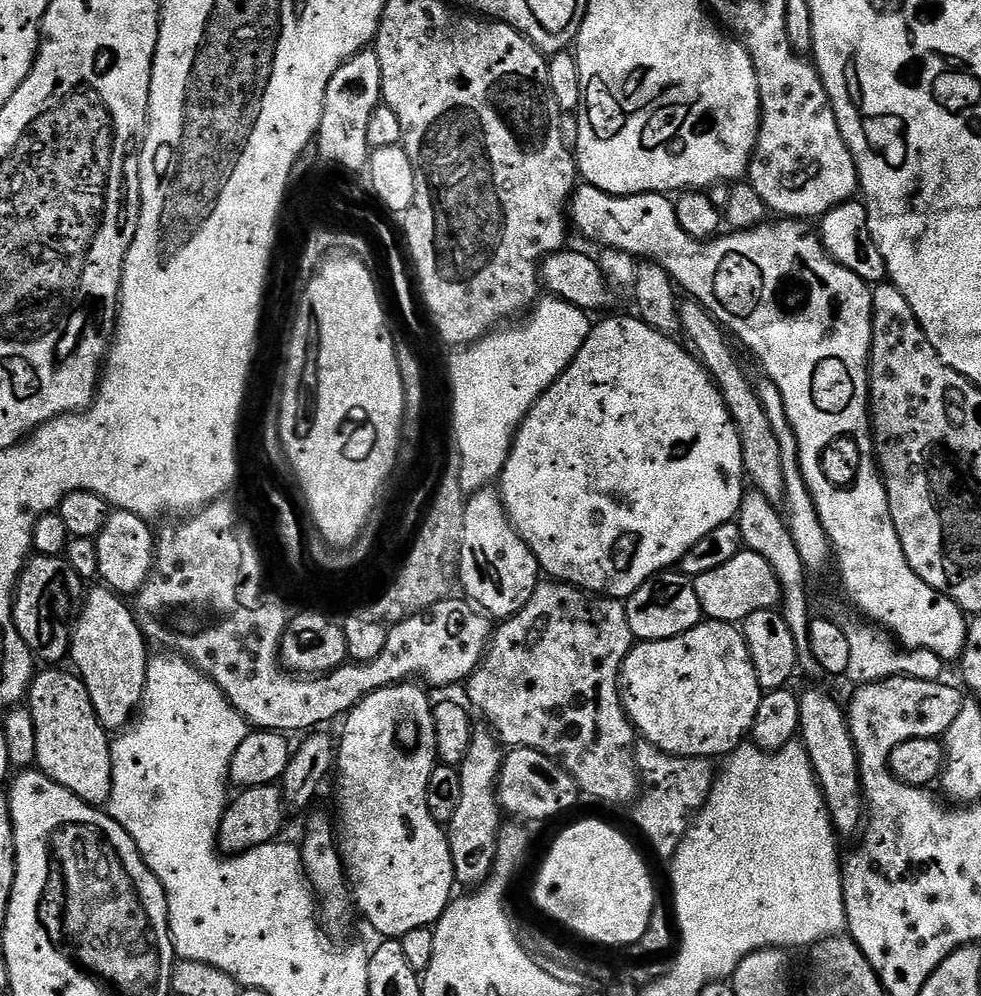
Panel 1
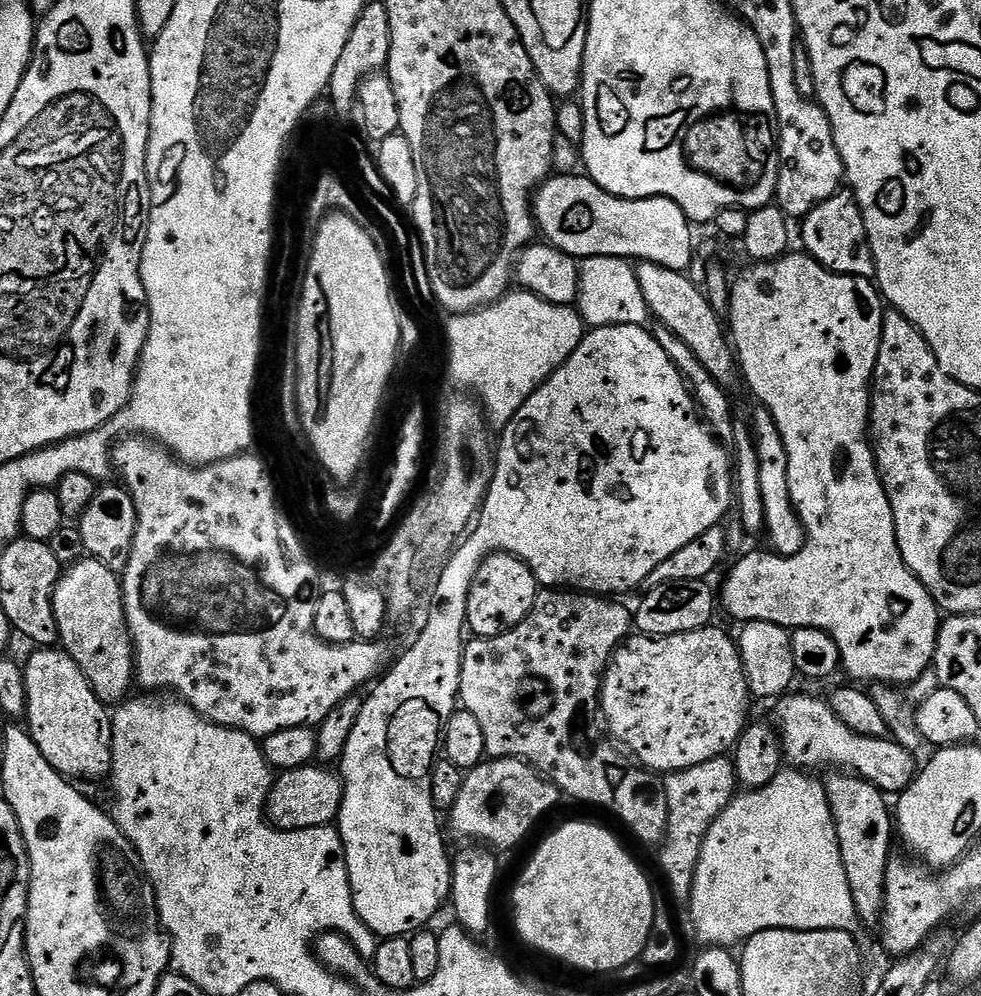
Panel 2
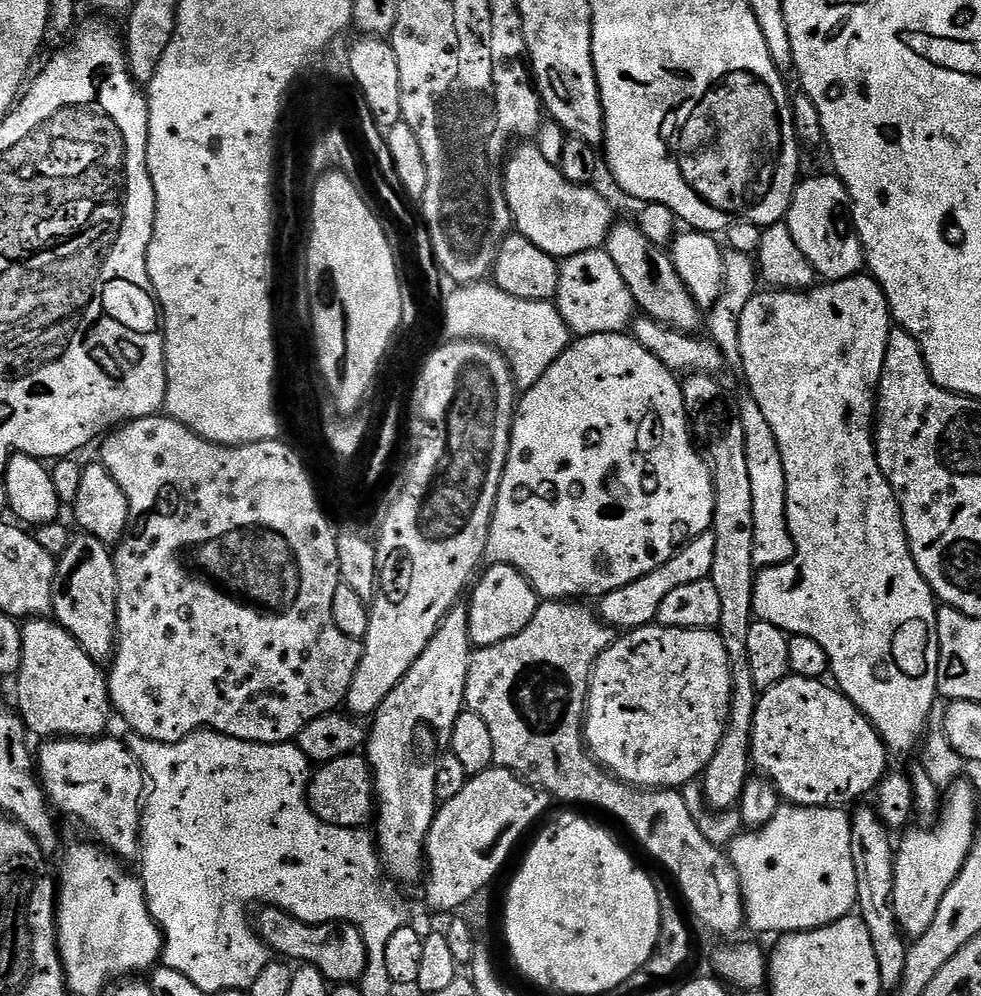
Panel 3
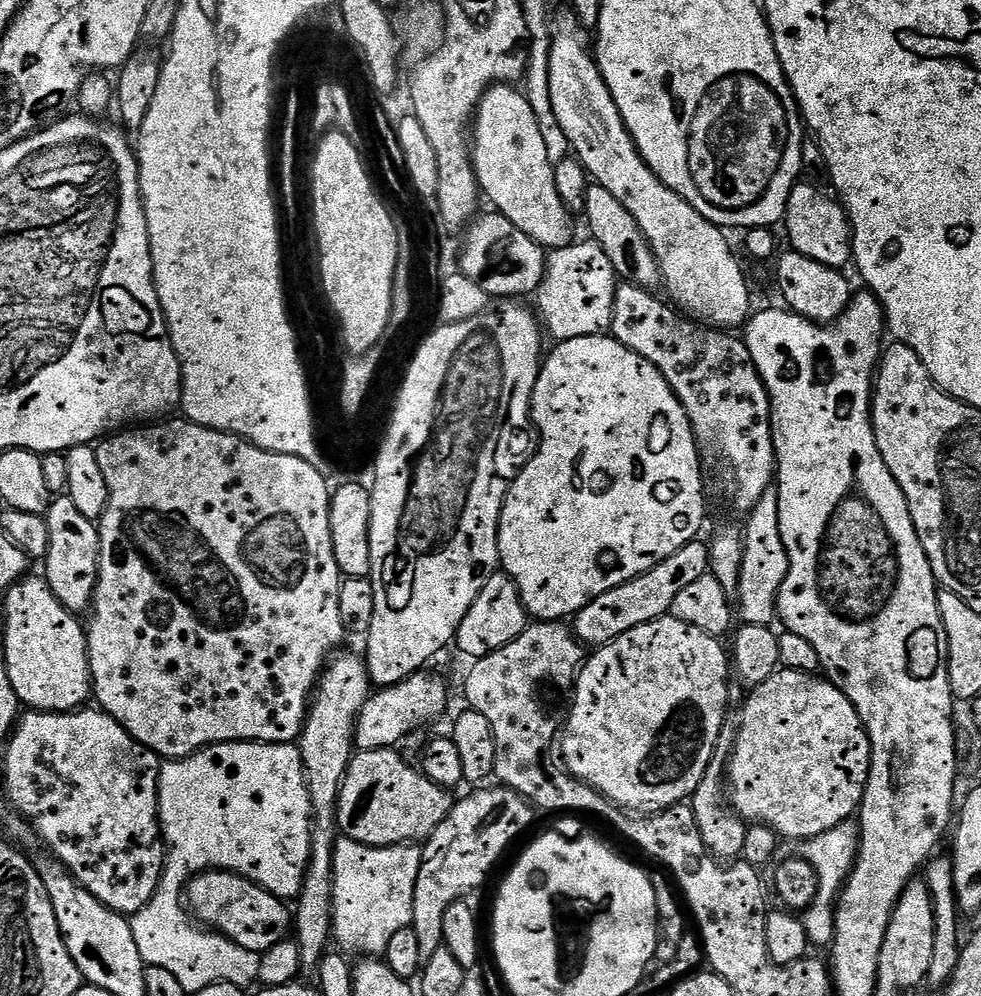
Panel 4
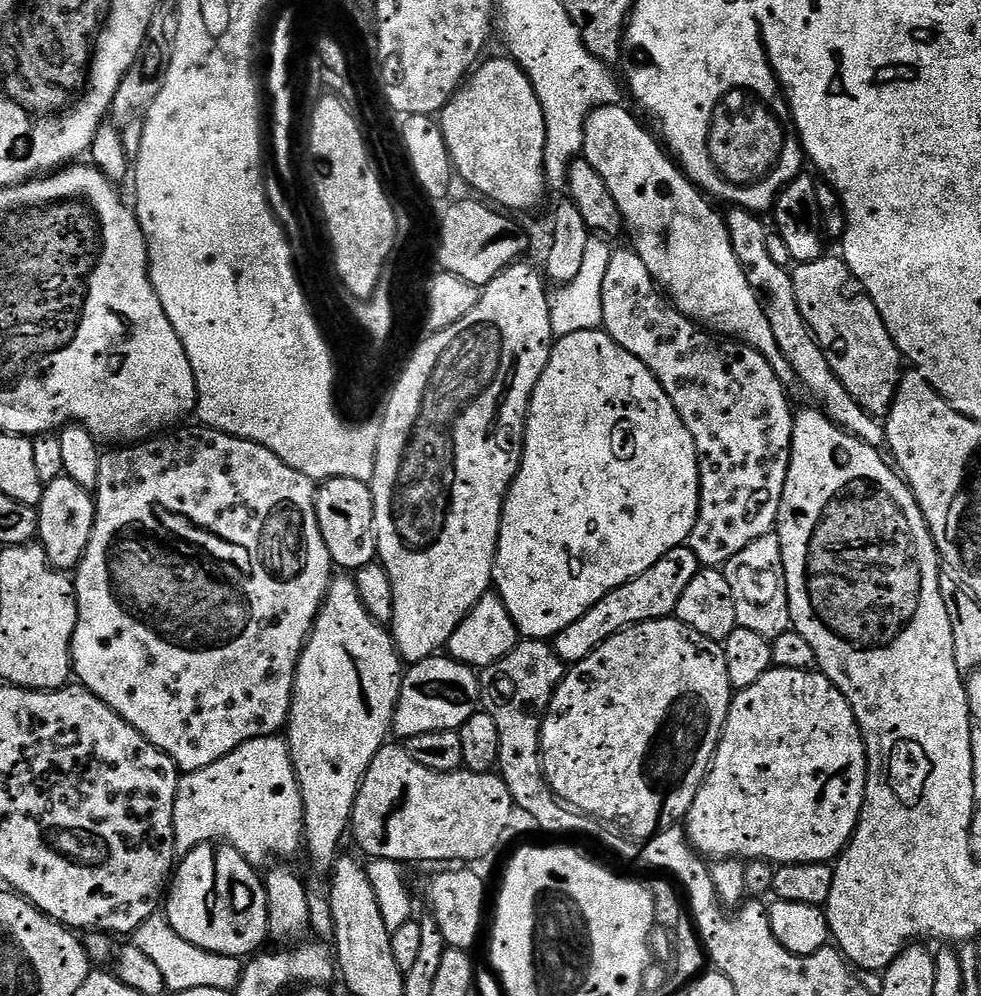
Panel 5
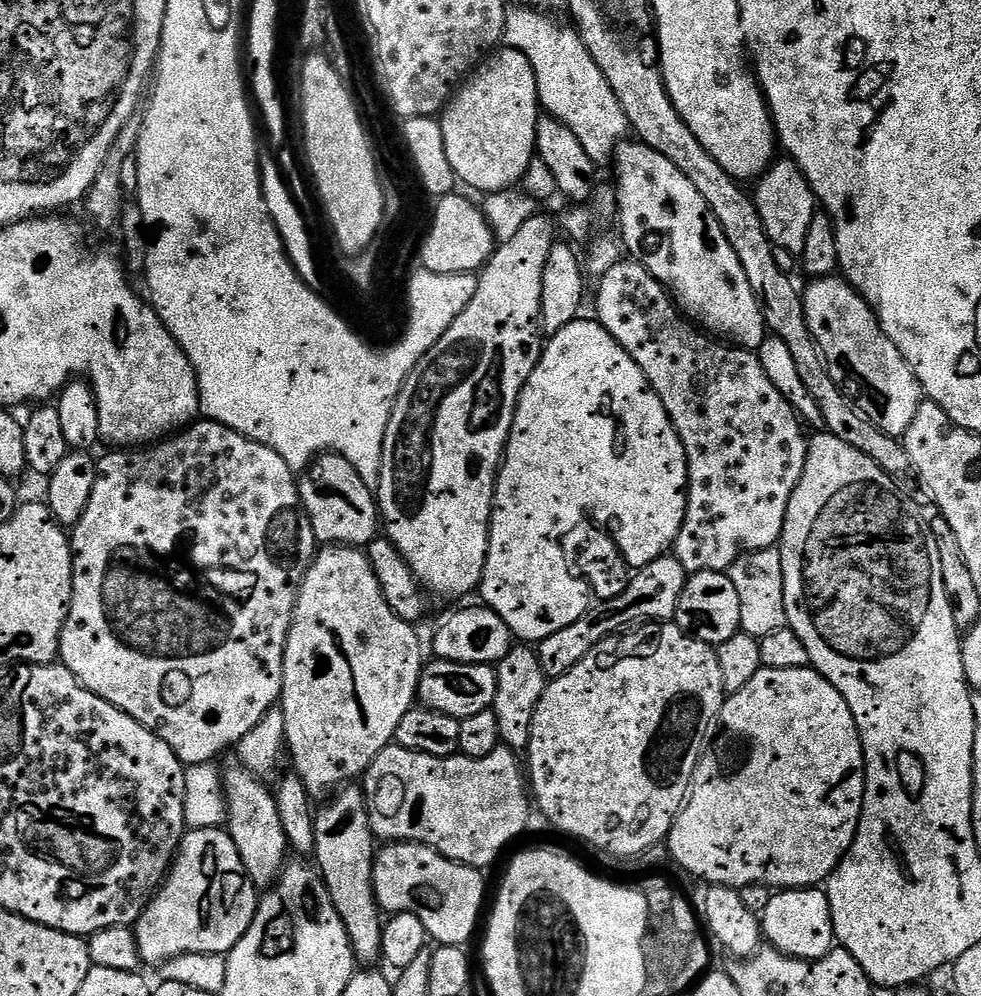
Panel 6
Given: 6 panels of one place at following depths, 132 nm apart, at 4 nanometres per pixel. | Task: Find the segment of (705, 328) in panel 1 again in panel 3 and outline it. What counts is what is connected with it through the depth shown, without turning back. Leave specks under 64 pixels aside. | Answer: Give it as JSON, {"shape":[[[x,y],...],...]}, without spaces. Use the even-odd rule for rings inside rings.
{"shape":[[[613,223],[606,241],[607,252],[625,279],[626,286],[636,300],[637,309],[643,315],[654,318],[659,324],[677,328],[679,332],[696,334],[702,328],[702,309],[686,290],[678,270],[672,264],[671,255],[661,245],[650,242],[646,234],[635,224]]]}

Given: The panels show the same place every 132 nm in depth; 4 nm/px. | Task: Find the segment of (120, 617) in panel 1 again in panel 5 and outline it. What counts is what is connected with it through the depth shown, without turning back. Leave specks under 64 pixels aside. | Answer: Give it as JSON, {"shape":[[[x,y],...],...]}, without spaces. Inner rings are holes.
{"shape":[[[60,476],[57,480],[45,483],[44,493],[38,505],[40,513],[39,543],[43,544],[48,563],[61,570],[75,569],[84,557],[90,534],[94,530],[96,502],[93,493],[74,482],[69,476]]]}

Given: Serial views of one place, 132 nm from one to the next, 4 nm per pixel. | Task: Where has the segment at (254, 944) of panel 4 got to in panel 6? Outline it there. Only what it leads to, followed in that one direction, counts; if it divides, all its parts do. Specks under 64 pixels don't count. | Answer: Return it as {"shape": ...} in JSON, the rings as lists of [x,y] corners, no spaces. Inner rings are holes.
{"shape":[[[223,827],[194,828],[185,831],[176,858],[148,908],[134,925],[136,941],[140,947],[140,959],[145,965],[163,966],[181,956],[220,956],[232,951],[234,945],[246,934],[256,916],[258,889],[248,871],[242,866],[238,846]]]}

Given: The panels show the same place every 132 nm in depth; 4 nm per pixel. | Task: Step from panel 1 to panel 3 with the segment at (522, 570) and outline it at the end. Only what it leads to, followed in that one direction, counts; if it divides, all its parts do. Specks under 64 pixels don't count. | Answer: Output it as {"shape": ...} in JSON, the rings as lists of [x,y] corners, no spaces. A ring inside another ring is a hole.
{"shape":[[[492,564],[486,568],[483,569],[484,577],[482,572],[475,581],[471,589],[472,601],[468,604],[468,636],[476,648],[494,646],[518,634],[528,625],[530,618],[534,618],[536,607],[542,603],[530,582],[516,568],[508,564]]]}

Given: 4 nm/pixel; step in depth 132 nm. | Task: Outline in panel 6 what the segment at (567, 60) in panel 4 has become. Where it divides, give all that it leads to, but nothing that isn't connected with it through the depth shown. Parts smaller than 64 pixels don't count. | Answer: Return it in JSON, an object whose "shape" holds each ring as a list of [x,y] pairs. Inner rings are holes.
{"shape":[[[620,143],[614,153],[614,185],[621,232],[619,235],[627,255],[637,260],[646,270],[650,270],[654,279],[668,289],[681,313],[691,323],[699,326],[705,333],[723,338],[733,345],[760,350],[764,344],[764,336],[766,337],[764,311],[746,278],[746,270],[742,270],[742,262],[738,262],[738,254],[734,254],[734,246],[730,246],[706,198],[698,194],[698,186],[694,186],[694,182],[690,182],[690,178],[686,178],[686,174],[682,174],[682,170],[678,170],[674,162],[670,162],[670,158],[658,154],[658,150],[645,144],[628,143]]]}

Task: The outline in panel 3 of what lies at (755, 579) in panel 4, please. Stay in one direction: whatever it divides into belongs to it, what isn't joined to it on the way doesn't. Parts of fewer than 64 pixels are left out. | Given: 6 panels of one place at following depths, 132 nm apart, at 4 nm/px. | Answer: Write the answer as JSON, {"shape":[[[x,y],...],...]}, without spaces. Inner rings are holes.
{"shape":[[[750,398],[739,401],[742,418],[742,434],[746,434],[746,467],[750,473],[750,494],[754,494],[754,562],[757,569],[772,568],[784,564],[796,553],[796,543],[788,529],[788,495],[786,494],[786,470],[782,466],[782,454],[778,450],[778,438],[770,430],[758,402]]]}

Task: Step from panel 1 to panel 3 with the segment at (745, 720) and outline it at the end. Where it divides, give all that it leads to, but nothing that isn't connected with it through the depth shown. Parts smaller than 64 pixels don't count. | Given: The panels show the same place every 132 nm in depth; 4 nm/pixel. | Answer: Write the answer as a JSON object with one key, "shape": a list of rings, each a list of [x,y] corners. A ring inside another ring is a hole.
{"shape":[[[649,626],[634,628],[623,633],[621,638],[613,639],[608,649],[601,654],[592,668],[588,683],[588,707],[584,709],[584,742],[597,764],[612,773],[617,780],[637,788],[658,788],[661,790],[680,790],[691,784],[703,773],[707,764],[714,758],[719,743],[722,742],[724,729],[731,714],[731,674],[727,661],[726,647],[716,630],[710,628],[662,628]]]}

